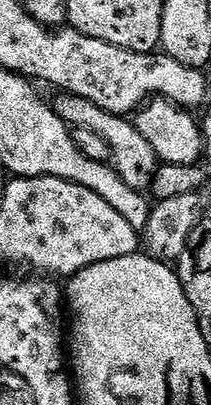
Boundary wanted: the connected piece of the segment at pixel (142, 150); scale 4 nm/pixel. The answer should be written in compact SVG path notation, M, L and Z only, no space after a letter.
M62 92L57 95L57 98L52 98L51 104L53 110L64 119L66 125L73 129L95 131L95 135L103 135L103 139L107 139L107 147L111 147L113 156L111 162L113 169L119 175L119 179L127 183L127 187L138 191L150 188L159 165L147 139L143 138L142 133L138 131L136 124L129 117L120 117L103 111L103 107L95 107L91 99L83 99L74 93Z

